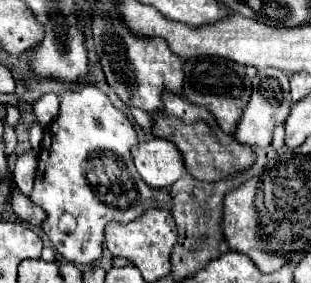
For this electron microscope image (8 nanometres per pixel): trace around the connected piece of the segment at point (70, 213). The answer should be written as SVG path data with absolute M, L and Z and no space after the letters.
M85 86L83 90L71 92L65 90L59 94L61 110L55 122L45 128L41 148L39 148L39 166L35 176L35 188L31 192L31 200L47 212L47 220L43 222L43 232L53 242L55 250L73 264L91 264L101 258L103 246L103 230L107 222L131 222L139 218L145 210L155 206L169 206L167 190L149 188L137 174L131 148L139 144L137 134L125 112L117 110L111 100L95 86Z

